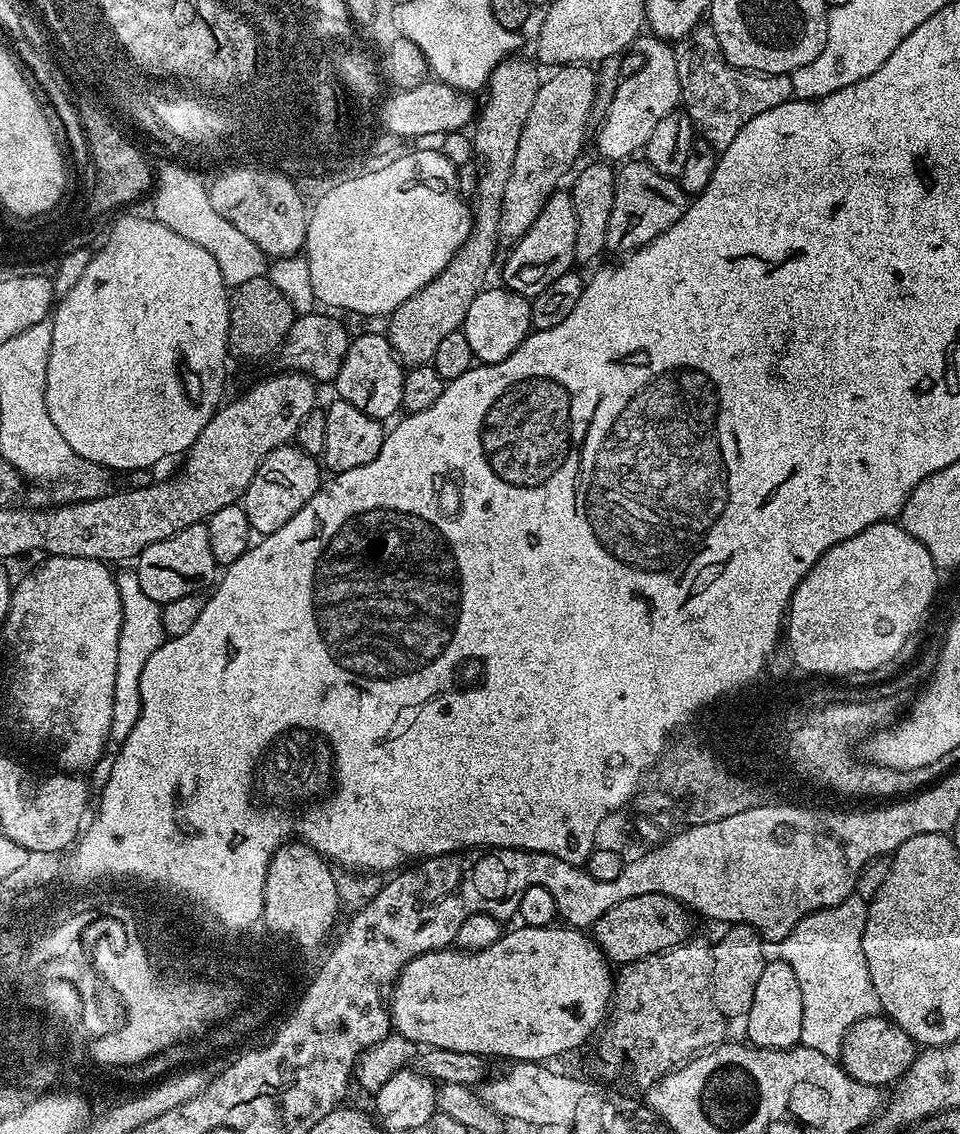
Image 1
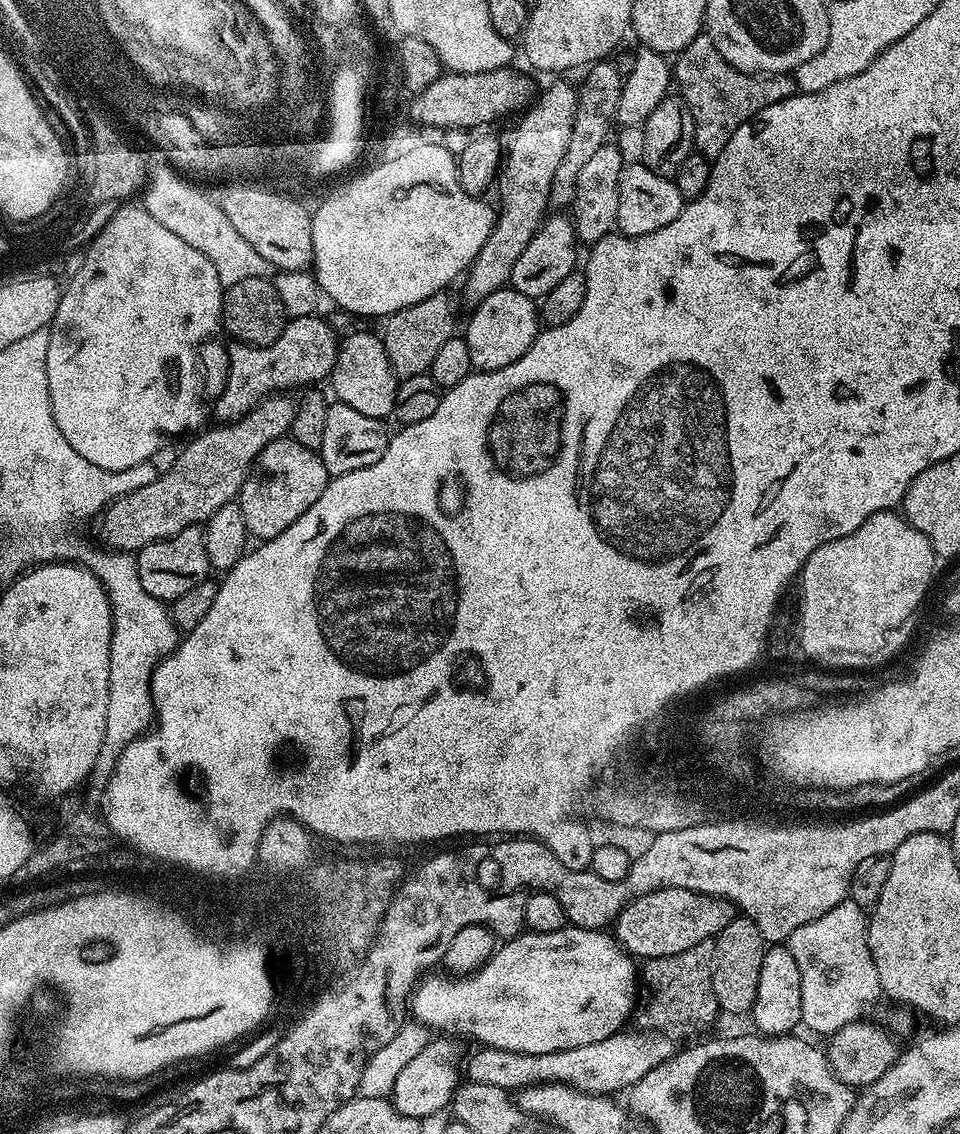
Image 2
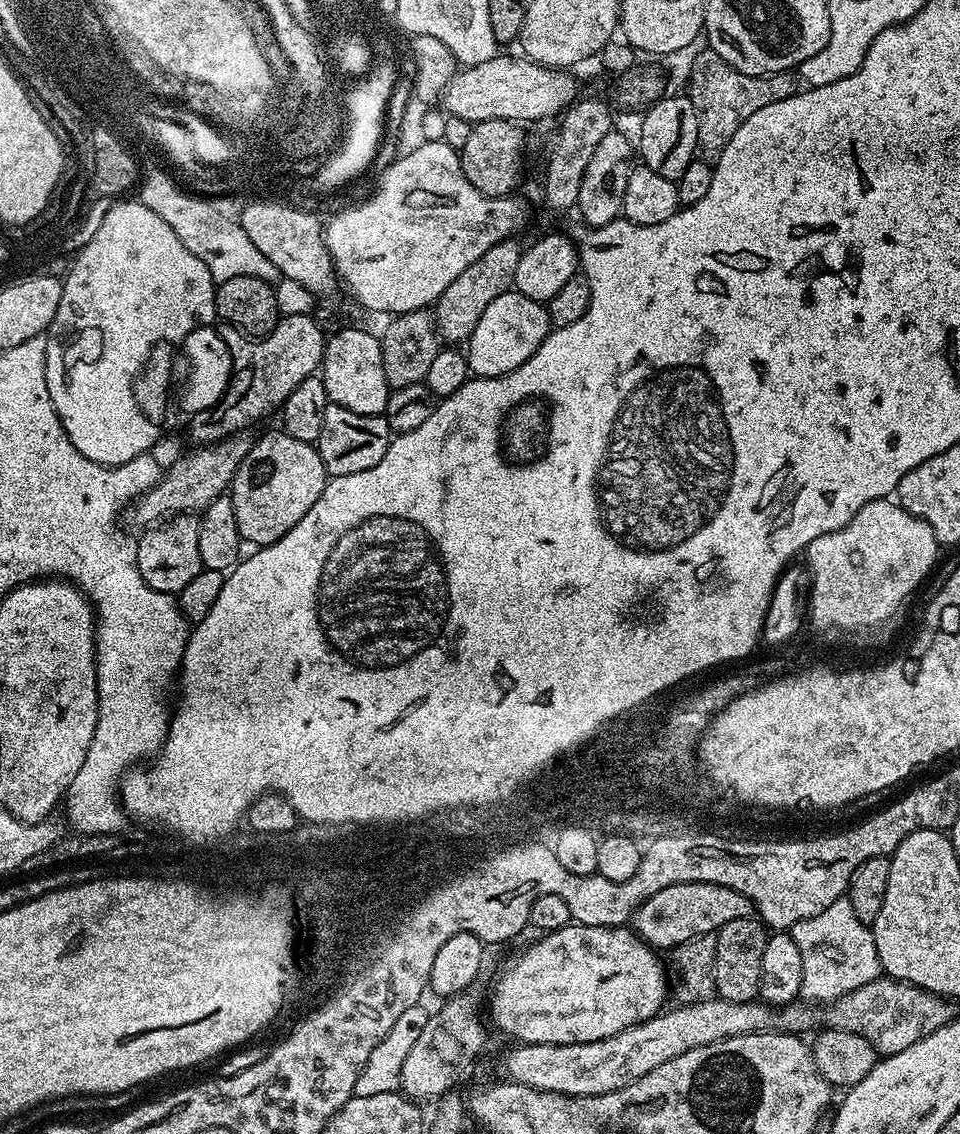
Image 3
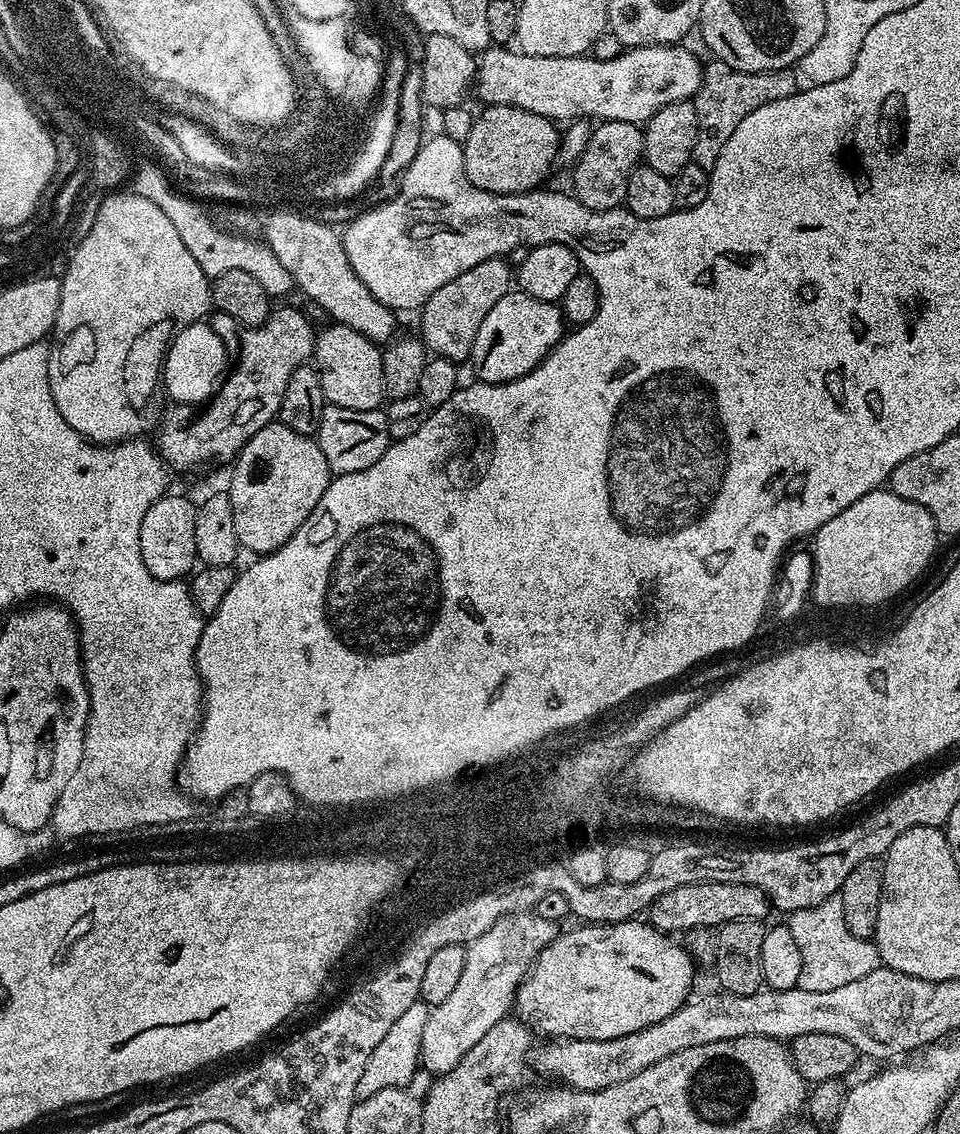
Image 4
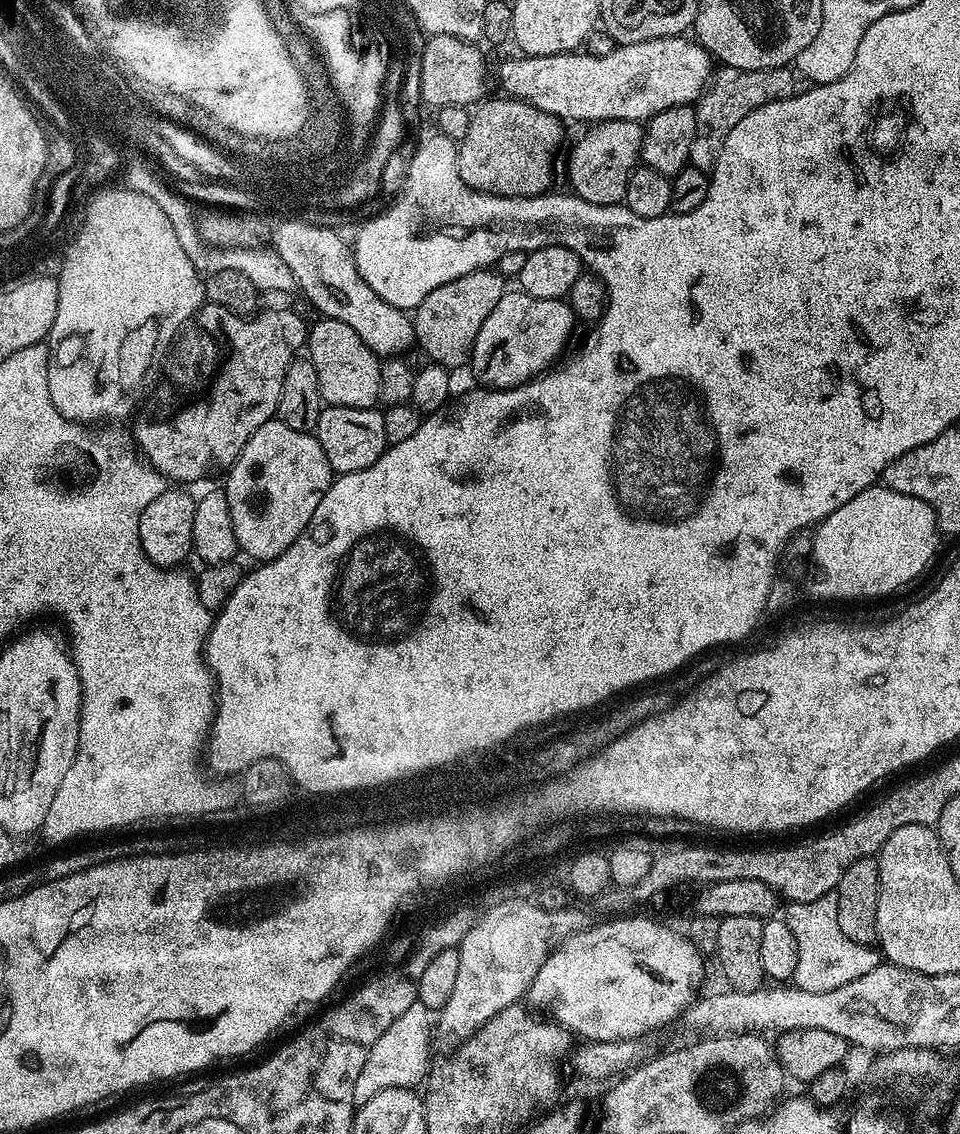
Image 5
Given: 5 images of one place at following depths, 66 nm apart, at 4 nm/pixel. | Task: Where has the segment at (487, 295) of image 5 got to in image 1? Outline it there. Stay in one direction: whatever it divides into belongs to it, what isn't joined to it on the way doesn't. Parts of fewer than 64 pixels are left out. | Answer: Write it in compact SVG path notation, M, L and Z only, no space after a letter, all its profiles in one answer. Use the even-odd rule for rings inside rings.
M565 64L557 67L552 77L541 79L538 94L534 94L534 106L530 106L530 115L526 117L526 126L522 126L522 134L518 140L518 154L514 154L514 166L510 170L510 178L506 178L506 190L502 190L502 206L498 218L499 243L504 246L517 244L534 226L534 218L542 214L542 206L546 206L552 193L561 187L560 179L573 171L572 163L580 156L584 148L584 135L588 132L588 119L592 116L592 107L597 107L595 67L587 64Z

